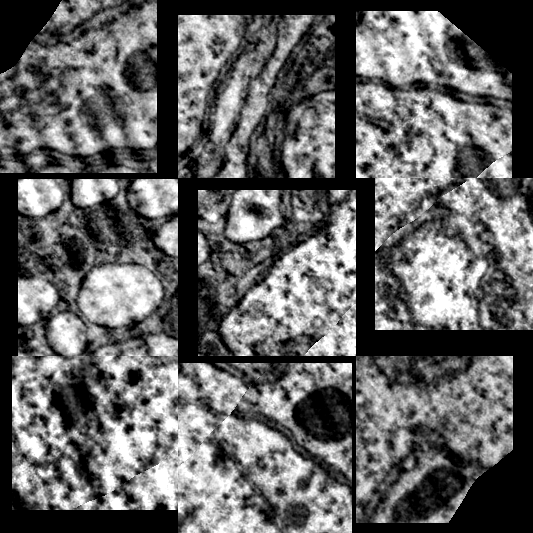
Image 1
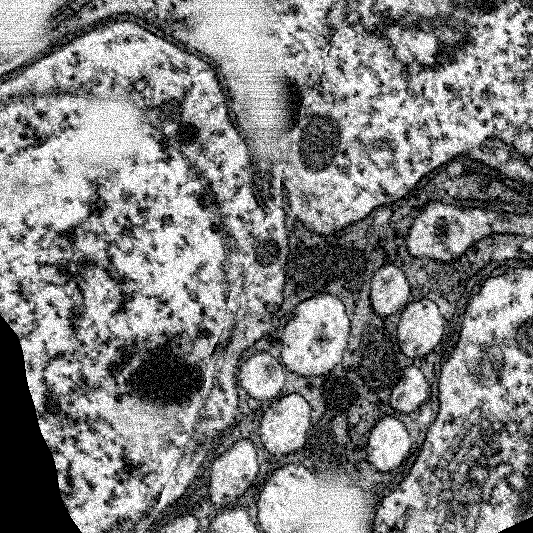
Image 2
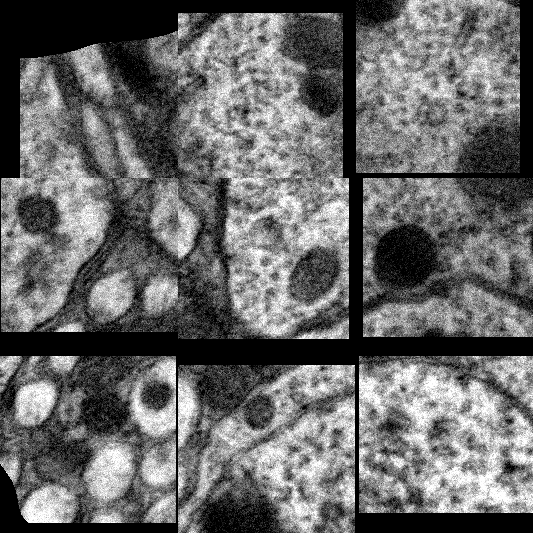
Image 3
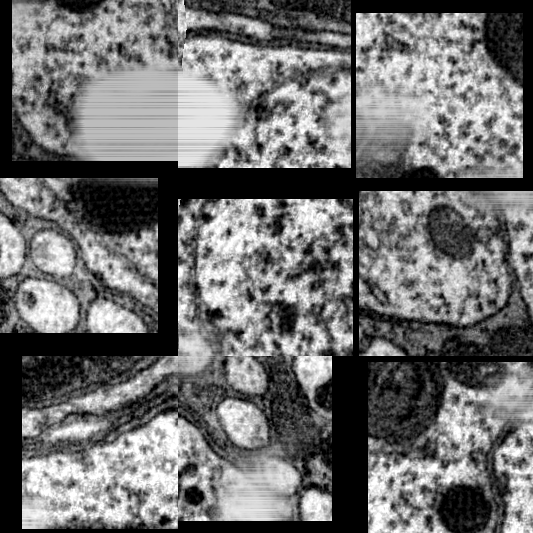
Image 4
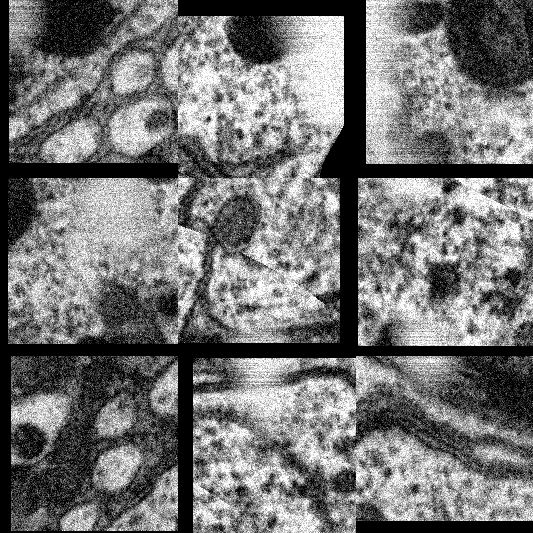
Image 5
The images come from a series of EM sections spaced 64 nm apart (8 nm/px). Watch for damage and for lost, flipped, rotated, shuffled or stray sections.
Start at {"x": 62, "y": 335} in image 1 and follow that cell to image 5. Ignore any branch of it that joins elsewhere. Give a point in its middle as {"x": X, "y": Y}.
{"x": 135, "y": 70}

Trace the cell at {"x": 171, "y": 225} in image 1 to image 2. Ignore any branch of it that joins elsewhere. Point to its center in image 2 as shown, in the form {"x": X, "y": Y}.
{"x": 391, "y": 290}

